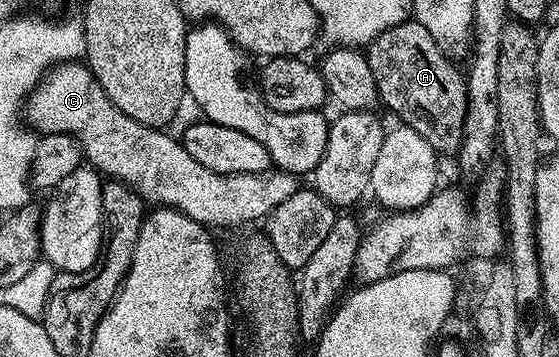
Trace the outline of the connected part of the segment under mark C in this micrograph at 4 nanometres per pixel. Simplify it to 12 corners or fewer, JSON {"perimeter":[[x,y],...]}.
{"perimeter":[[62,60],[23,105],[38,134],[206,227],[268,218],[296,173],[216,173]]}

